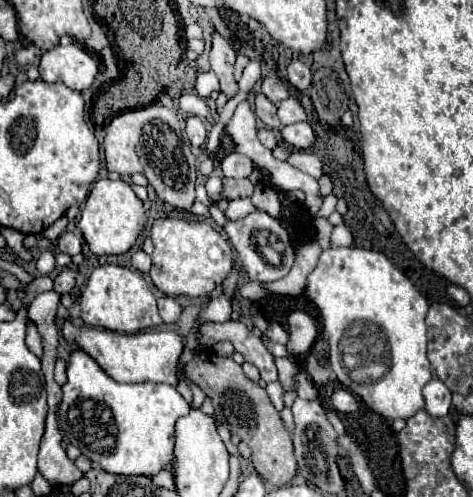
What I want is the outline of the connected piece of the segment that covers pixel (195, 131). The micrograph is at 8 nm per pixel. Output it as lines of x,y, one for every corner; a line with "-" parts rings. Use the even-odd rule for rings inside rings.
187,117
185,131
187,131
187,139
191,141
193,147
201,147
201,145
207,141
205,123
203,123
203,119
199,119
199,117

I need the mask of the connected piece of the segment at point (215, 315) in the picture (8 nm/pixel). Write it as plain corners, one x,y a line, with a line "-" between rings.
211,301
207,307
203,307
199,319
197,319
197,325
201,325
203,321
227,321
231,317
231,303
229,301

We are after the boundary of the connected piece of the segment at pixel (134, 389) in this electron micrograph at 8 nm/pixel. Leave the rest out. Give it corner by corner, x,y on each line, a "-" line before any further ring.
75,349
67,365
69,381
63,385
63,401
57,409
57,421
61,425
63,437
81,449
81,453
97,461
105,471
117,475
157,475
161,469
169,467
175,447
175,421
189,415
191,405
181,397
181,393
165,383
117,383
113,381
87,353

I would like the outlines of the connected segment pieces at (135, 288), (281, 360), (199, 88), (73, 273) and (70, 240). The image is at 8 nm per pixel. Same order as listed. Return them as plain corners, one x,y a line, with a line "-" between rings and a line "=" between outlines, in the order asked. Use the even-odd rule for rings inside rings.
99,265
87,279
81,291
81,319
91,327
103,327
117,333
137,333
143,329
155,329
163,321
157,313
157,299
139,275
121,265
=
275,357
275,365
279,369
279,383
283,387
283,391
293,391
295,389
295,373
297,367
289,357
=
211,71
209,73
199,73
197,81
195,81
197,95
203,97
203,99
207,99
209,93
211,93
211,89
219,89
219,81
217,81
215,73
211,73
=
65,267
53,281
55,281
55,291
59,293
59,295
65,295
65,293
69,293
73,287
75,287
75,277
79,275
79,271
77,269
69,269
69,267
=
63,231
57,239
57,249
67,253
67,255
77,255
81,253
81,235
79,233
71,233
71,231

